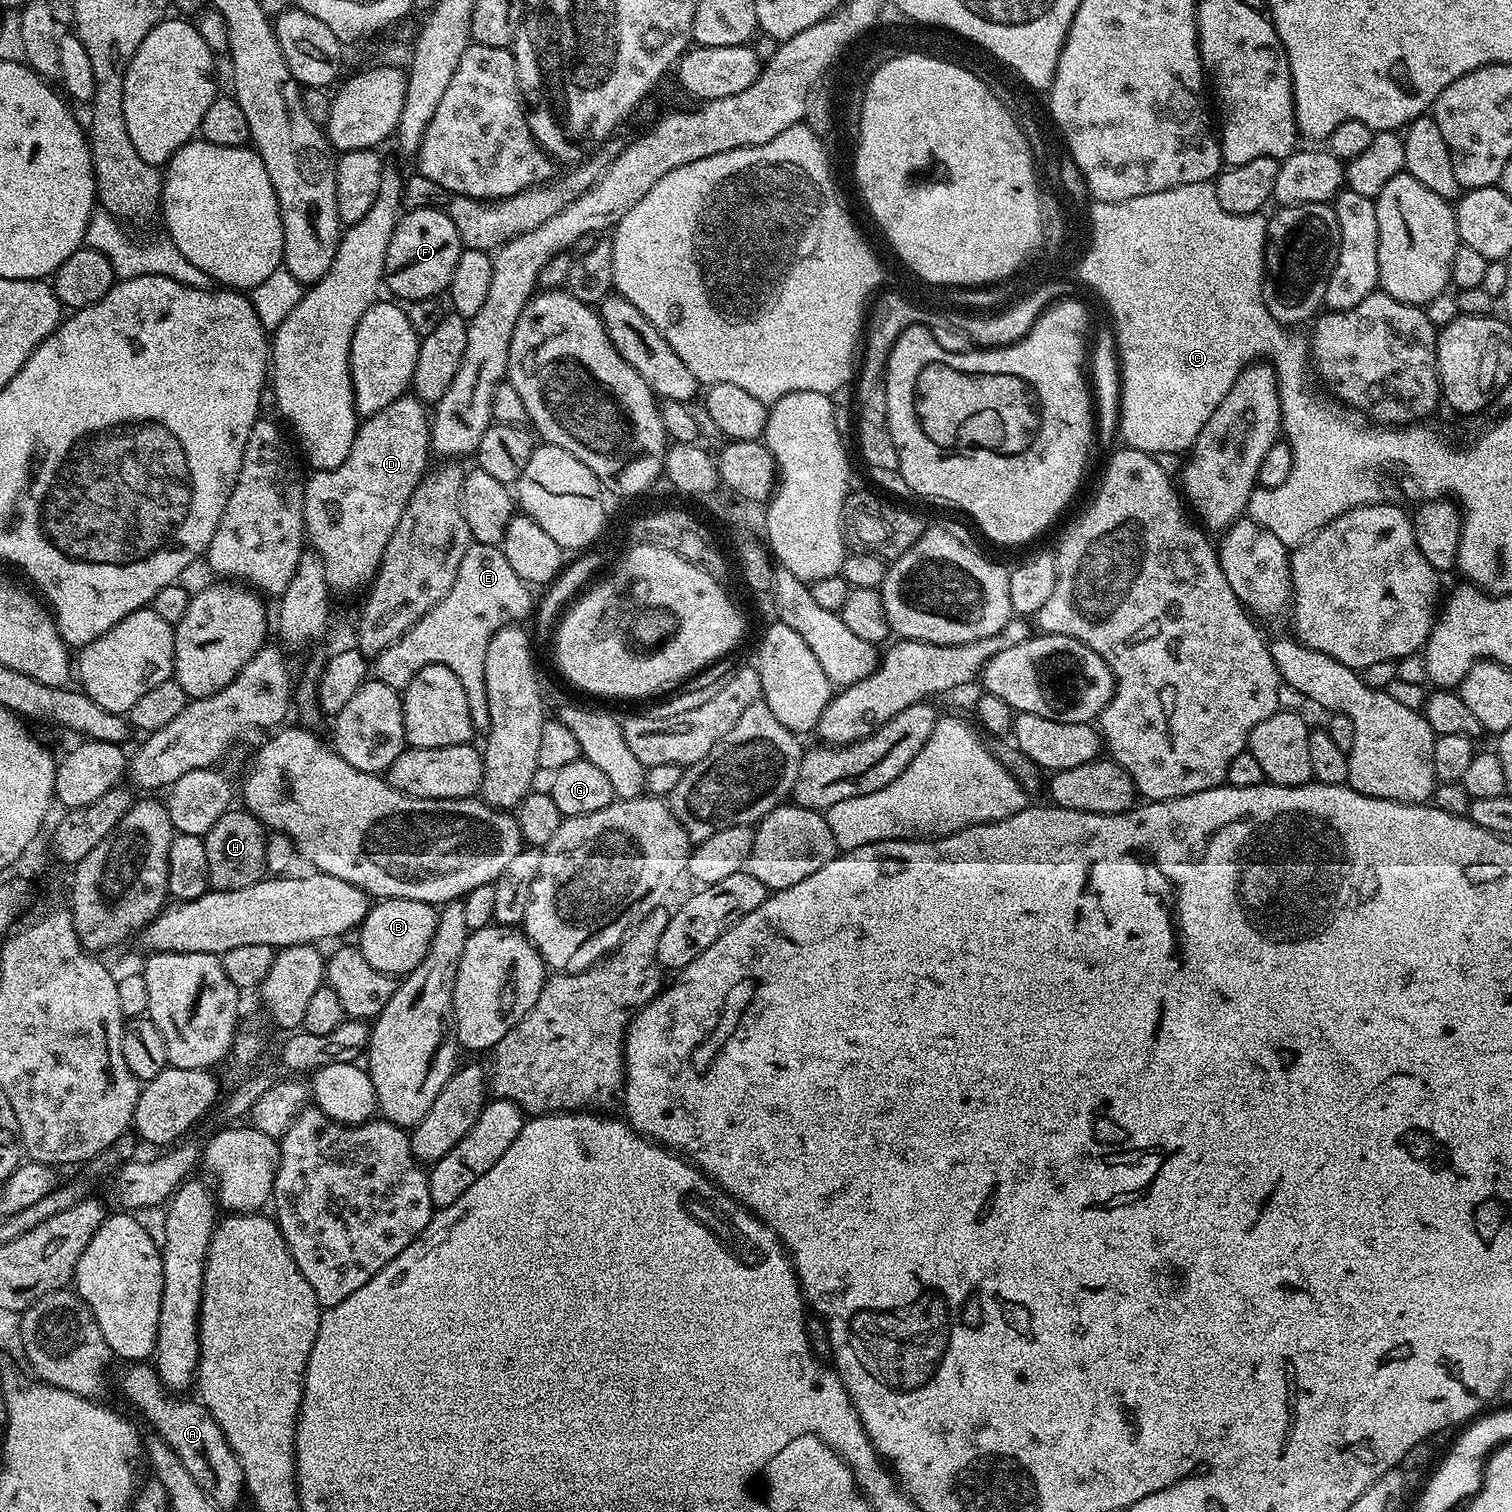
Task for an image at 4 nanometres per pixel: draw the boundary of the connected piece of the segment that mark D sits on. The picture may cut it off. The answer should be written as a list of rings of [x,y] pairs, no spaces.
[[[405,394],[398,397],[394,402],[390,402],[390,406],[382,406],[382,410],[378,410],[373,416],[367,417],[357,427],[356,437],[352,443],[350,454],[346,458],[346,462],[342,462],[342,466],[338,466],[334,470],[322,470],[321,472],[313,471],[307,477],[304,485],[304,530],[306,540],[317,554],[321,556],[322,562],[325,564],[326,582],[333,593],[338,592],[356,592],[360,587],[367,585],[369,581],[375,577],[376,572],[380,569],[382,562],[382,554],[386,550],[386,542],[390,542],[390,538],[396,532],[398,522],[402,518],[402,510],[406,510],[406,502],[410,502],[410,494],[414,494],[414,490],[418,486],[420,479],[424,477],[425,472],[430,467],[430,412],[424,401],[417,400],[415,395]]]

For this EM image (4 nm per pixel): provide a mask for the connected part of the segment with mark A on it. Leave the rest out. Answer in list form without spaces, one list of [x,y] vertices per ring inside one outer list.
[[[132,1362],[125,1368],[128,1369],[125,1370],[124,1377],[120,1380],[120,1388],[124,1391],[125,1398],[130,1400],[138,1411],[144,1412],[145,1418],[152,1423],[151,1431],[162,1437],[170,1446],[170,1450],[174,1450],[174,1454],[178,1454],[182,1466],[186,1466],[186,1470],[190,1470],[194,1482],[198,1482],[198,1486],[202,1486],[202,1490],[206,1490],[208,1497],[222,1510],[228,1510],[228,1508],[234,1507],[240,1499],[245,1499],[244,1471],[240,1460],[234,1454],[226,1434],[222,1434],[222,1426],[218,1426],[218,1422],[214,1422],[214,1418],[204,1409],[199,1399],[180,1400],[184,1398],[177,1398],[175,1395],[169,1394],[151,1363]]]

